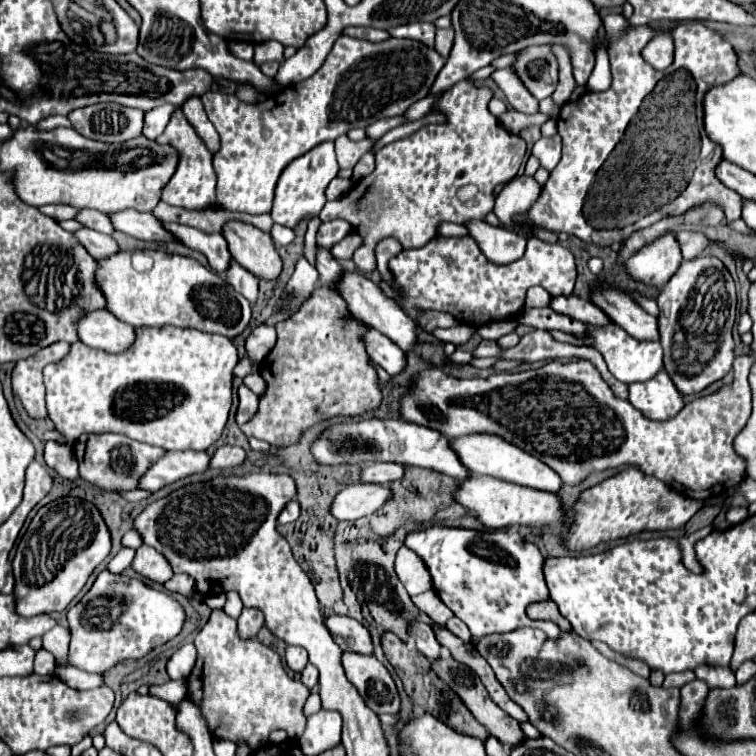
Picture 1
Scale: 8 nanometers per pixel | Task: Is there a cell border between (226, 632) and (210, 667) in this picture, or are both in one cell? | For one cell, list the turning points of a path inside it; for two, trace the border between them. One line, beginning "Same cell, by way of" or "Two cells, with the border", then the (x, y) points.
Same cell, by way of (216, 649)

